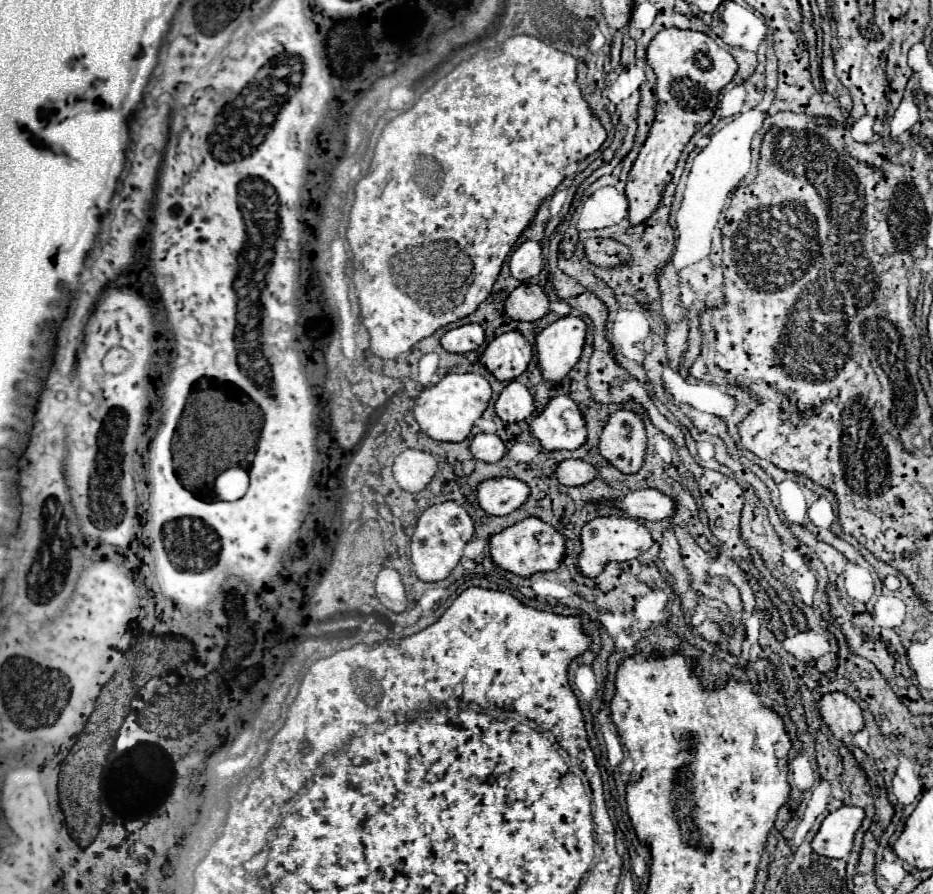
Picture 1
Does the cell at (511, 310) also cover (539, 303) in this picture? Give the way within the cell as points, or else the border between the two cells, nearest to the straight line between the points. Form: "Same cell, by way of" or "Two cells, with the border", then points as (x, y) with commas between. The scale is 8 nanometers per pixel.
Same cell, by way of (527, 312)

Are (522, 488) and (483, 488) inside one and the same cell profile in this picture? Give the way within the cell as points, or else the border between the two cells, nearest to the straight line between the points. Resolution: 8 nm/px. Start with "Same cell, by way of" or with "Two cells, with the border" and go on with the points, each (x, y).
Same cell, by way of (497, 491)

